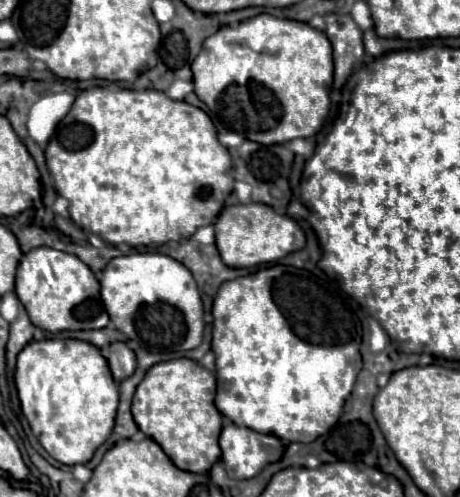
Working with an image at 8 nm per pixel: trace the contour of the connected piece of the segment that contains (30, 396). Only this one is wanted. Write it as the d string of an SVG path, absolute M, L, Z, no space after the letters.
M82 340L30 342L16 364L22 412L44 450L62 464L86 464L114 428L118 386L100 350Z

